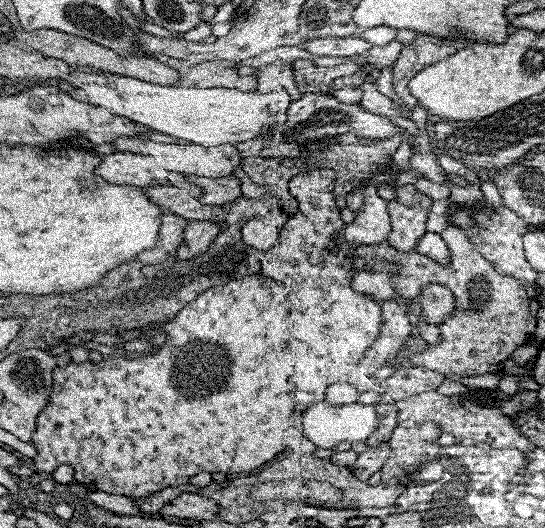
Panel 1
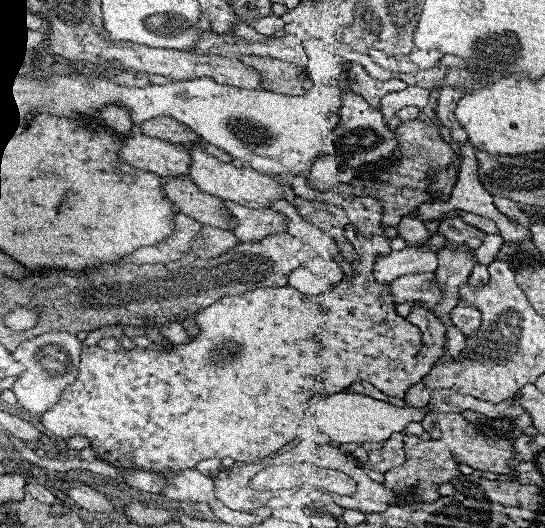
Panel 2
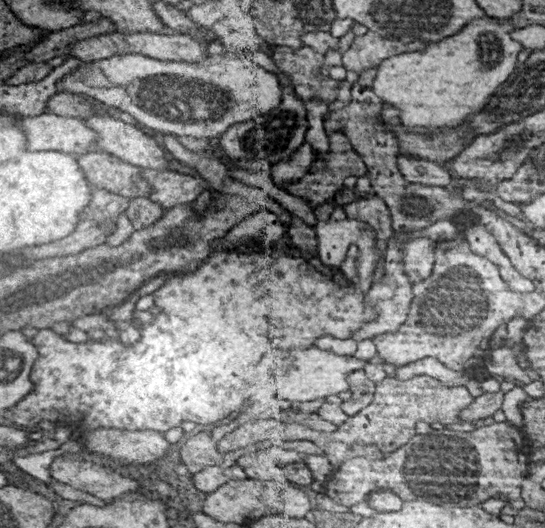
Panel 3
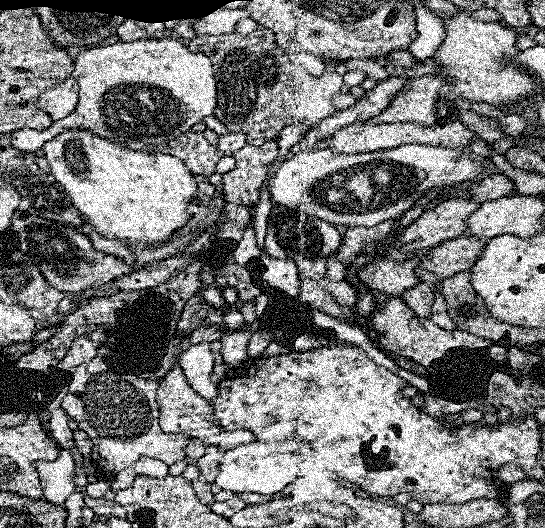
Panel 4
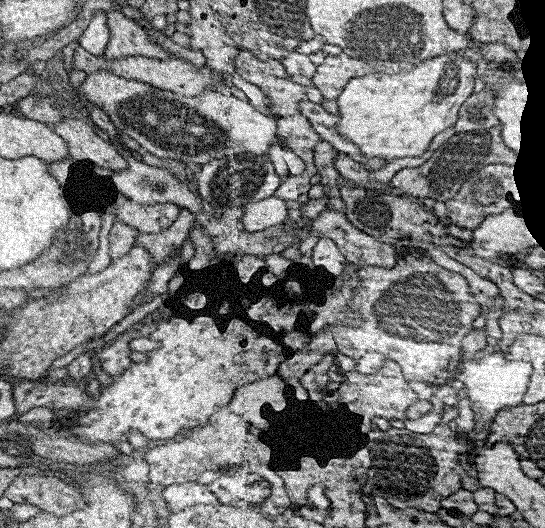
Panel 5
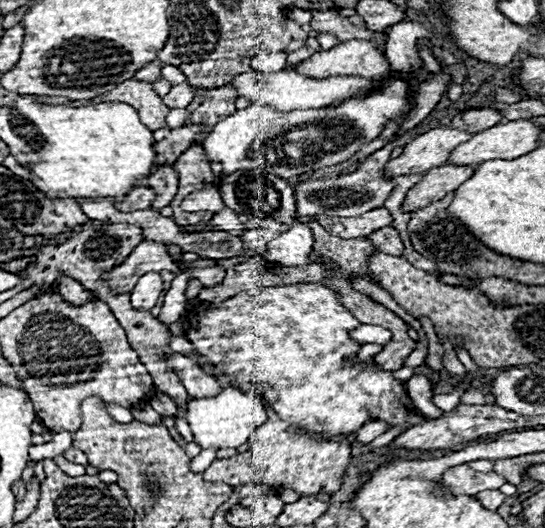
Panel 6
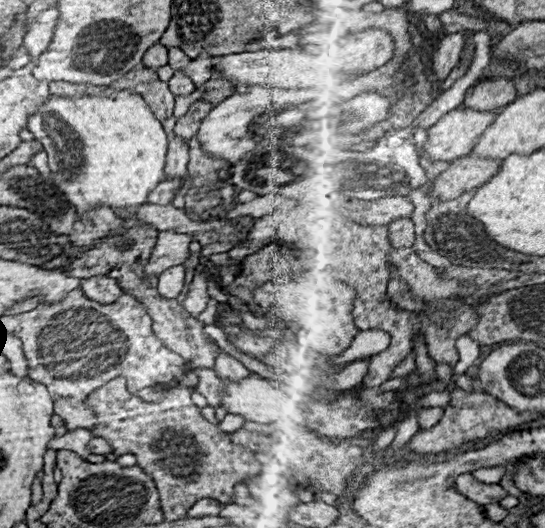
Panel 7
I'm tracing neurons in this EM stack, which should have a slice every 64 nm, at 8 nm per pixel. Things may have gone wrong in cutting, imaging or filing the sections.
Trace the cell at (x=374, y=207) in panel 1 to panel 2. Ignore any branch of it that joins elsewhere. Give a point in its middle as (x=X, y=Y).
(x=389, y=267)

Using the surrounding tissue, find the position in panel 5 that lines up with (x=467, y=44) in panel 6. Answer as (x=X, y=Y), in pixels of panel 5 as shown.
(x=39, y=20)

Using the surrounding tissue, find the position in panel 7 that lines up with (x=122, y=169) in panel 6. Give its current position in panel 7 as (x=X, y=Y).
(x=139, y=165)

